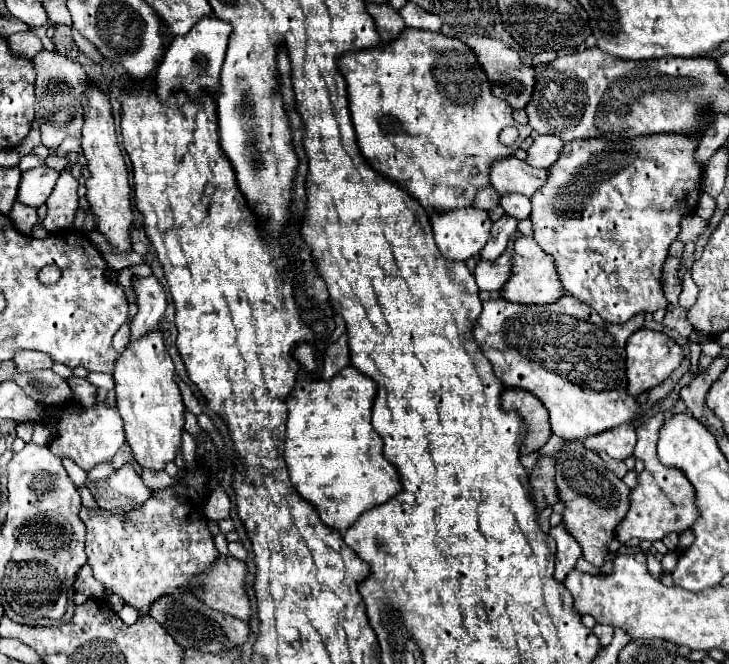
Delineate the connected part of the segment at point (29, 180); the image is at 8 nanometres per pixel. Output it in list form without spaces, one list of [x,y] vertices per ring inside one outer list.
[[[39,166],[39,168],[23,172],[17,202],[39,208],[41,204],[47,202],[49,194],[53,192],[57,178],[59,178],[59,172],[53,168],[47,168],[47,166]]]

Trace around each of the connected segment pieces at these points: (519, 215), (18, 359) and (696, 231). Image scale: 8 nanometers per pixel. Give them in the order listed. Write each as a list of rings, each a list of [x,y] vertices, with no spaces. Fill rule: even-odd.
[[[505,194],[501,196],[501,206],[507,216],[513,216],[517,220],[529,218],[531,214],[531,200],[523,194]]]
[[[19,350],[19,354],[15,354],[13,362],[15,362],[19,372],[33,372],[33,370],[41,370],[41,368],[51,368],[53,366],[53,360],[49,358],[49,354],[31,352],[31,350]]]
[[[695,212],[690,213],[691,216],[687,216],[687,218],[683,218],[683,222],[681,222],[681,232],[679,232],[679,240],[681,242],[697,242],[699,240],[699,236],[707,230],[707,226],[709,226],[709,222],[707,220],[703,220],[701,216],[697,216]]]

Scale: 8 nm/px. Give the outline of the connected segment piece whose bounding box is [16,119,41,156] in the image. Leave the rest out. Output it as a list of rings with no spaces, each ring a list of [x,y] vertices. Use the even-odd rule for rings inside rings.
[[[34,119],[29,134],[23,139],[21,144],[17,146],[16,150],[20,156],[25,156],[32,153],[33,150],[39,145],[41,145],[39,122],[37,122],[37,119]]]

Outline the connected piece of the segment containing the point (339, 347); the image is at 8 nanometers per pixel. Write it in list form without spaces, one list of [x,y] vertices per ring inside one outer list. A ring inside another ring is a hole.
[[[347,334],[341,336],[341,340],[331,342],[323,352],[323,368],[319,372],[321,380],[331,380],[339,370],[349,366],[349,344]]]

